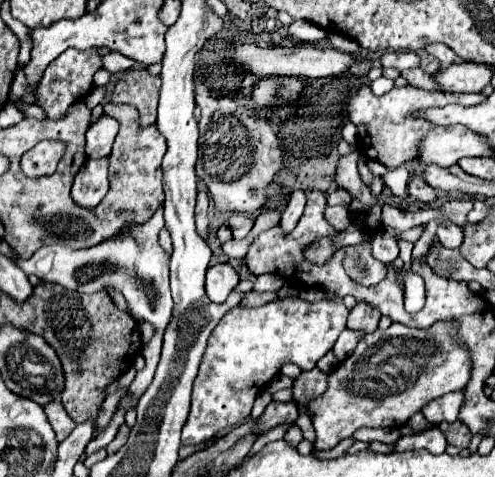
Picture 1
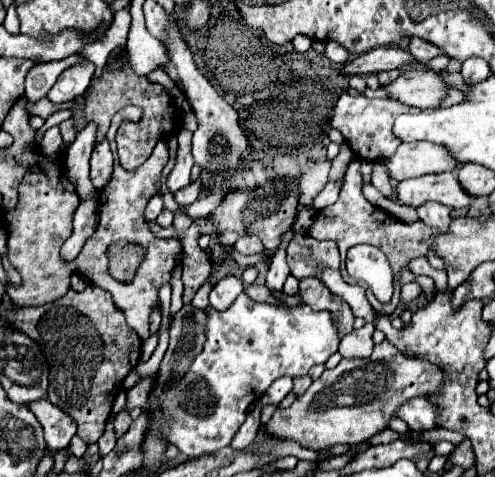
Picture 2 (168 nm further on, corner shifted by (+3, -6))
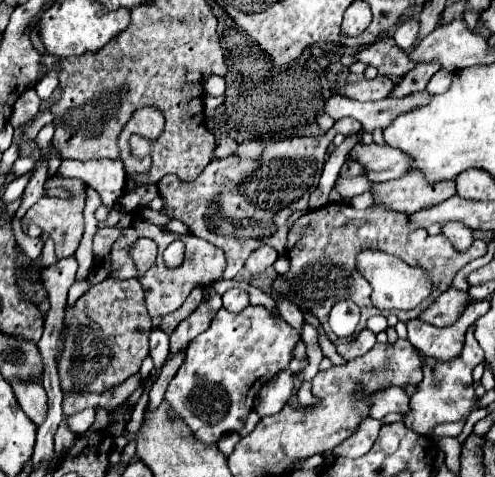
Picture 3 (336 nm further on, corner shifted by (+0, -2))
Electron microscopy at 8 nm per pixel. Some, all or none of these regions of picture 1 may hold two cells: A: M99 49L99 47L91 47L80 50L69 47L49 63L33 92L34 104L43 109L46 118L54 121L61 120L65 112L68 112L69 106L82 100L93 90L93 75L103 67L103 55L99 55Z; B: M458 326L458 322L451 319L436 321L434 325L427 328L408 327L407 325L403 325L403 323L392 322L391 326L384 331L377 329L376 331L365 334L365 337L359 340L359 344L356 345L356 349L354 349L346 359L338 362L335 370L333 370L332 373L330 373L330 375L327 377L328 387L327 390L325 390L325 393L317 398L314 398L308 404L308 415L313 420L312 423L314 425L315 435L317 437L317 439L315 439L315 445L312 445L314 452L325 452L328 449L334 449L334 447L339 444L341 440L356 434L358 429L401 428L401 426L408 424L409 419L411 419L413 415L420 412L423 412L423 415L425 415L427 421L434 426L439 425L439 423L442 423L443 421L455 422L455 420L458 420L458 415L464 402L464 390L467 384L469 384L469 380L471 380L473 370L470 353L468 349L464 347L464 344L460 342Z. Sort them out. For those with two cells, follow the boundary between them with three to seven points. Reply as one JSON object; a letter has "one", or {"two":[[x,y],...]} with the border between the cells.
{"A":"one","B":{"two":[[463,390],[452,391],[434,398],[422,411]]}}

